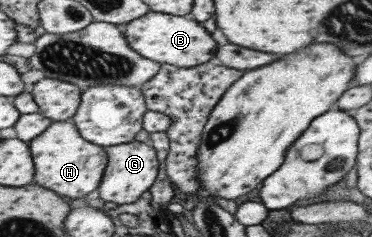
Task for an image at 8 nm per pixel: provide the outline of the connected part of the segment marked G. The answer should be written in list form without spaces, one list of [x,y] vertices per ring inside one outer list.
[[[141,141],[112,146],[107,150],[109,165],[104,175],[105,181],[101,182],[101,189],[98,189],[100,197],[117,205],[135,203],[156,184],[160,172],[157,150]]]

